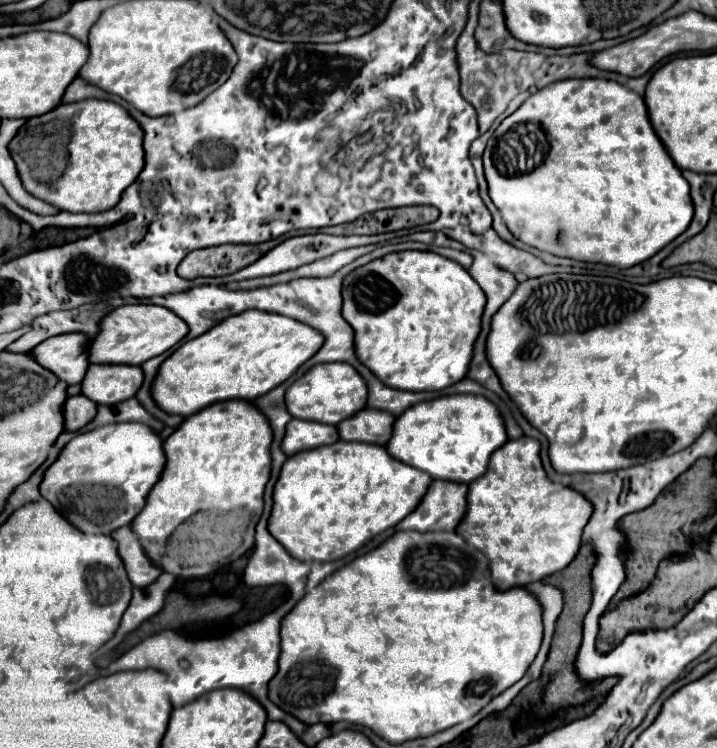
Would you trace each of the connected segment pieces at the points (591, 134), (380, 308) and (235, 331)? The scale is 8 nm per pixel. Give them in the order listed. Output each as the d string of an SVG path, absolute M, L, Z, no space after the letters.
M581 78L581 80L561 80L551 86L545 86L543 90L537 90L533 96L529 96L523 106L513 112L509 118L505 118L499 128L493 132L491 140L487 142L485 154L483 154L483 166L485 166L485 178L489 182L489 196L493 204L499 208L507 228L517 236L521 242L551 252L555 256L571 258L571 260L581 260L581 262L599 262L607 266L617 266L617 268L631 268L635 264L641 264L655 256L663 246L673 242L679 234L687 230L687 226L693 220L693 202L689 196L689 184L681 176L681 170L677 164L671 160L667 154L665 146L659 142L657 134L653 132L653 126L647 116L647 106L643 98L605 78Z
M407 250L407 252L393 252L393 254L387 254L383 258L377 258L361 268L357 268L355 272L351 272L345 280L343 280L343 318L355 328L355 352L357 352L357 358L367 366L371 368L371 372L387 386L391 388L399 388L399 390L411 390L411 392L421 392L421 390L443 390L459 380L465 378L467 374L467 366L473 358L473 346L475 346L475 340L481 332L481 316L483 316L483 308L485 308L485 292L481 290L481 286L469 276L469 272L449 260L449 258L443 258L435 252L419 252L419 250Z
M245 310L241 314L229 316L223 322L219 322L217 326L213 326L211 330L207 330L205 334L185 342L183 346L179 346L159 368L157 378L153 382L153 398L155 402L169 414L179 414L179 416L191 416L199 410L203 410L205 406L211 406L215 402L221 400L229 400L229 398L243 398L243 400L255 400L261 394L267 394L269 390L273 390L277 384L285 382L289 376L293 376L297 372L297 368L307 362L321 346L323 346L325 338L319 330L281 316L281 314L269 314L263 310Z

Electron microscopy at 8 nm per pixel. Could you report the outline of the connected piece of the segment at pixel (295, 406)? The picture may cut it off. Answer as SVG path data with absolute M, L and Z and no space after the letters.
M333 362L333 364L317 364L305 376L295 380L285 394L285 404L293 418L305 418L321 424L339 424L341 420L365 408L367 394L369 394L367 382L351 364Z

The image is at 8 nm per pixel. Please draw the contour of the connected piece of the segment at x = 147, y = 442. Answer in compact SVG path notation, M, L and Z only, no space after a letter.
M115 422L97 426L89 432L77 434L59 454L59 458L47 468L45 478L39 486L41 496L53 504L57 512L69 516L69 522L85 534L111 534L113 530L127 526L143 510L149 492L159 482L165 468L163 440L147 424L141 422Z

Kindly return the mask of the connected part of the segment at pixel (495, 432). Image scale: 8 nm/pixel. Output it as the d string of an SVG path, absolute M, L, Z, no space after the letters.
M451 394L407 408L393 426L387 450L393 458L427 472L431 478L469 484L483 476L491 454L507 442L499 408L479 394Z

